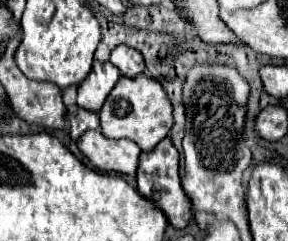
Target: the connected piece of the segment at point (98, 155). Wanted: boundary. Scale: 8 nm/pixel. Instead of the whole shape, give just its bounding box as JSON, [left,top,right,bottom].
[77,129,141,175]

